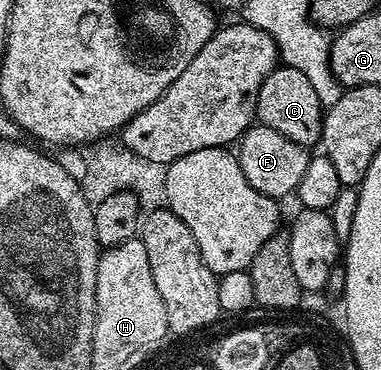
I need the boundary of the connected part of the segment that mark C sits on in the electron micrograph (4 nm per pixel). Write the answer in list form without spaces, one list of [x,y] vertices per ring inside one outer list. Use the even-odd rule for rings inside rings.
[[[278,65],[269,76],[265,76],[265,84],[261,84],[261,92],[257,96],[255,117],[262,125],[273,128],[273,132],[281,132],[293,144],[304,148],[318,147],[323,137],[323,116],[325,107],[317,100],[317,91],[308,78],[297,72],[292,66]]]

